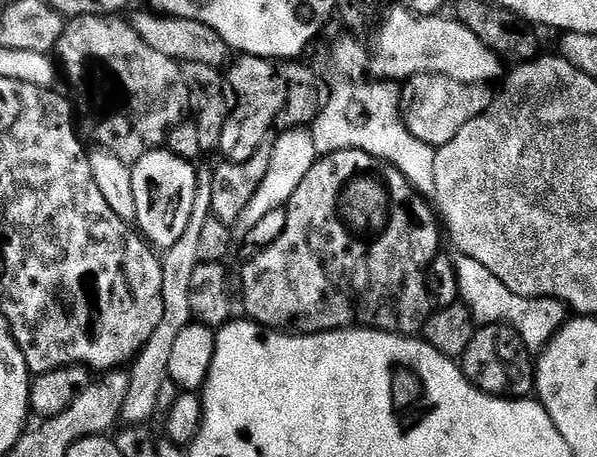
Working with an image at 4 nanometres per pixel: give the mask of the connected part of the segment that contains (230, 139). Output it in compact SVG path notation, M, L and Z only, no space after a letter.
M241 55L237 60L240 61L236 65L233 63L226 72L228 82L236 92L236 105L230 118L226 118L218 149L219 155L224 155L221 157L230 164L254 158L254 150L269 139L268 131L275 126L276 120L278 124L286 107L286 84L273 61L246 55Z

